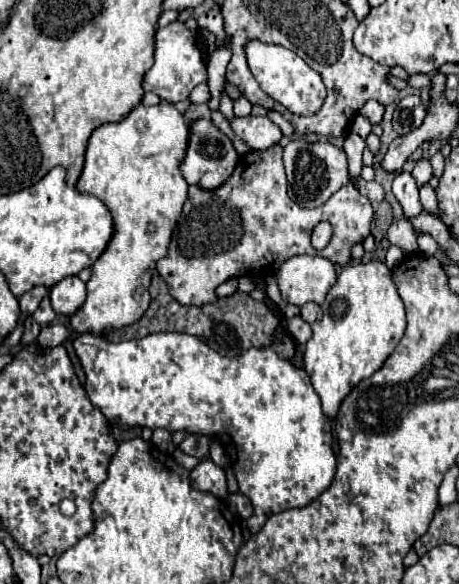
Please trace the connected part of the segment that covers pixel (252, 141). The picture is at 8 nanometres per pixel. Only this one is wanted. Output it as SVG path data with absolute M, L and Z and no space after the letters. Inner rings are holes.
M243 117L233 119L231 129L239 139L243 139L251 149L269 149L279 143L281 129L269 117Z

